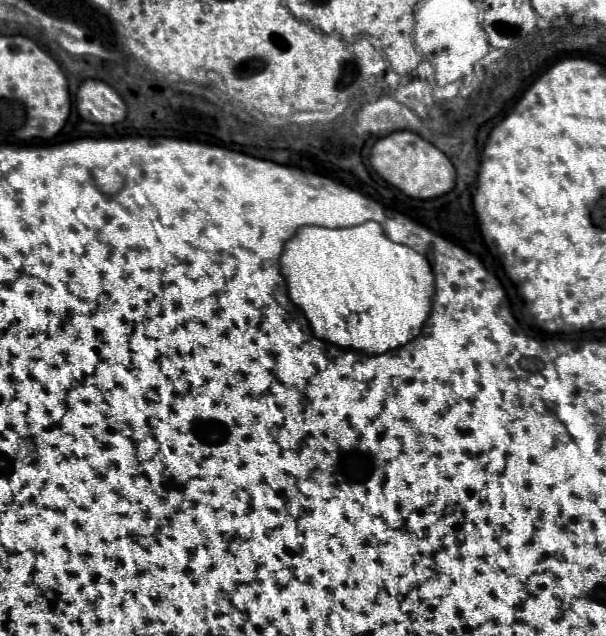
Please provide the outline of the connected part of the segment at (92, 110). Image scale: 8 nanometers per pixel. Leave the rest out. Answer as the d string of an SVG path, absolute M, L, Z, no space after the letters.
M87 79L77 91L77 111L85 121L113 125L125 119L127 107L113 87L103 81Z

